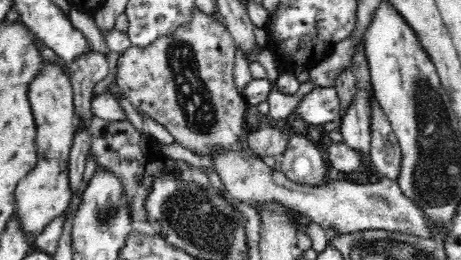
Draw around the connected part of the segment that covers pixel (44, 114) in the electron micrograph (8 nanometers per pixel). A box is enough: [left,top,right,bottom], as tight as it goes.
[16,61,76,236]

